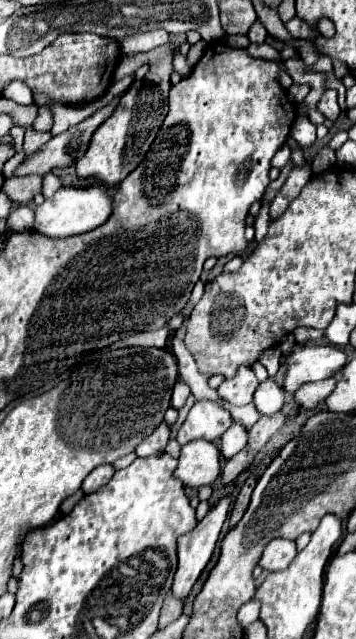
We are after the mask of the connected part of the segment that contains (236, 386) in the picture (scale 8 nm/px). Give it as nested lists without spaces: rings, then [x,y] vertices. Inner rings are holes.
[[[240,368],[234,378],[224,380],[218,386],[218,396],[234,406],[244,406],[244,404],[252,402],[256,388],[258,388],[258,380],[256,380],[252,368]]]

